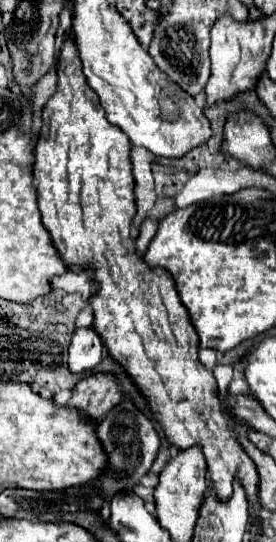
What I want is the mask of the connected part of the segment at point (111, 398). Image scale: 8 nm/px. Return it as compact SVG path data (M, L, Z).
M98 372L88 378L82 378L72 392L68 406L82 410L94 422L100 420L110 408L122 400L122 388L114 374Z

